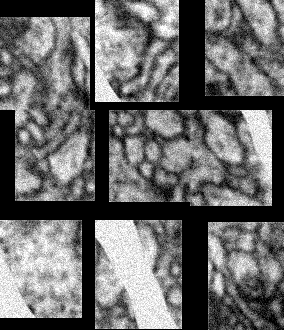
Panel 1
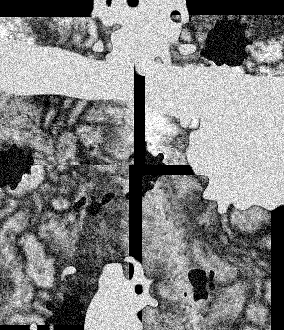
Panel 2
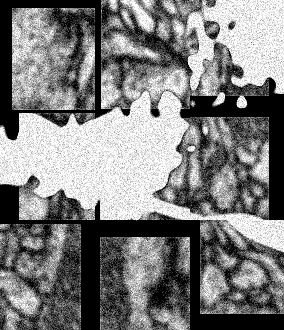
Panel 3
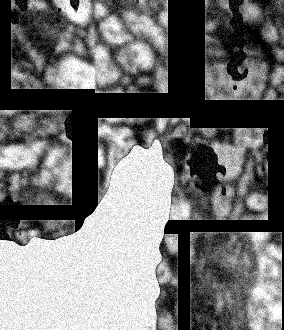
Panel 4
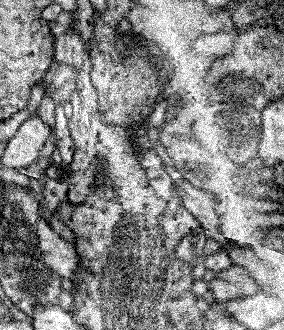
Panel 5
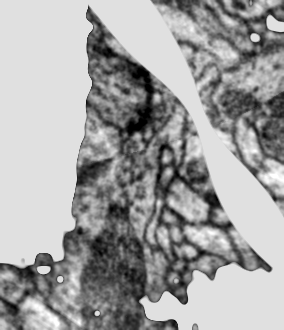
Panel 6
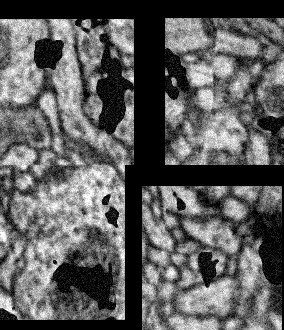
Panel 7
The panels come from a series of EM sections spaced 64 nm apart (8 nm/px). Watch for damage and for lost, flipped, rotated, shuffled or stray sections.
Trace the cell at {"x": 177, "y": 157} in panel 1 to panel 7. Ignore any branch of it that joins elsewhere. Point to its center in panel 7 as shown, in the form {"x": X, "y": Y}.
{"x": 209, "y": 299}

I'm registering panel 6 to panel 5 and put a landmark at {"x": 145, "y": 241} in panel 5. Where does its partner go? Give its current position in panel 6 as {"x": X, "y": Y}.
{"x": 122, "y": 233}

